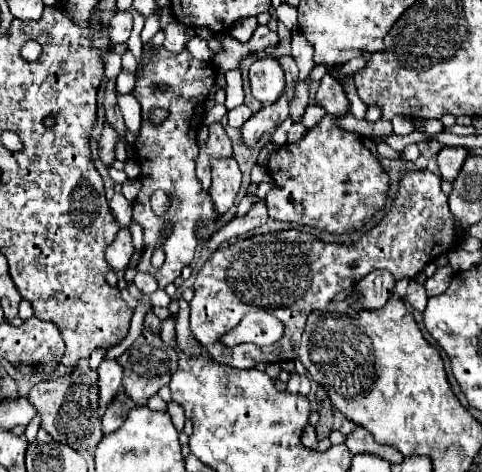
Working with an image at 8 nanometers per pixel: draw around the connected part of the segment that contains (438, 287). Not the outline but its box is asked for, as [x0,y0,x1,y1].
[425,265,453,297]

